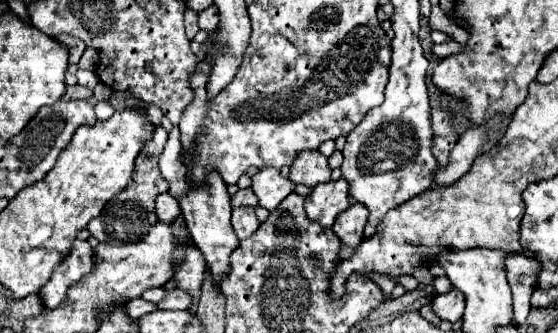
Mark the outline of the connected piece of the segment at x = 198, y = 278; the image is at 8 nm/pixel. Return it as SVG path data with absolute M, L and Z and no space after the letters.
M188 248L188 250L180 252L178 258L180 258L180 266L178 266L178 272L174 274L174 280L178 282L178 288L192 294L194 304L190 306L190 312L196 312L206 262L202 260L202 252L198 252L198 248Z

